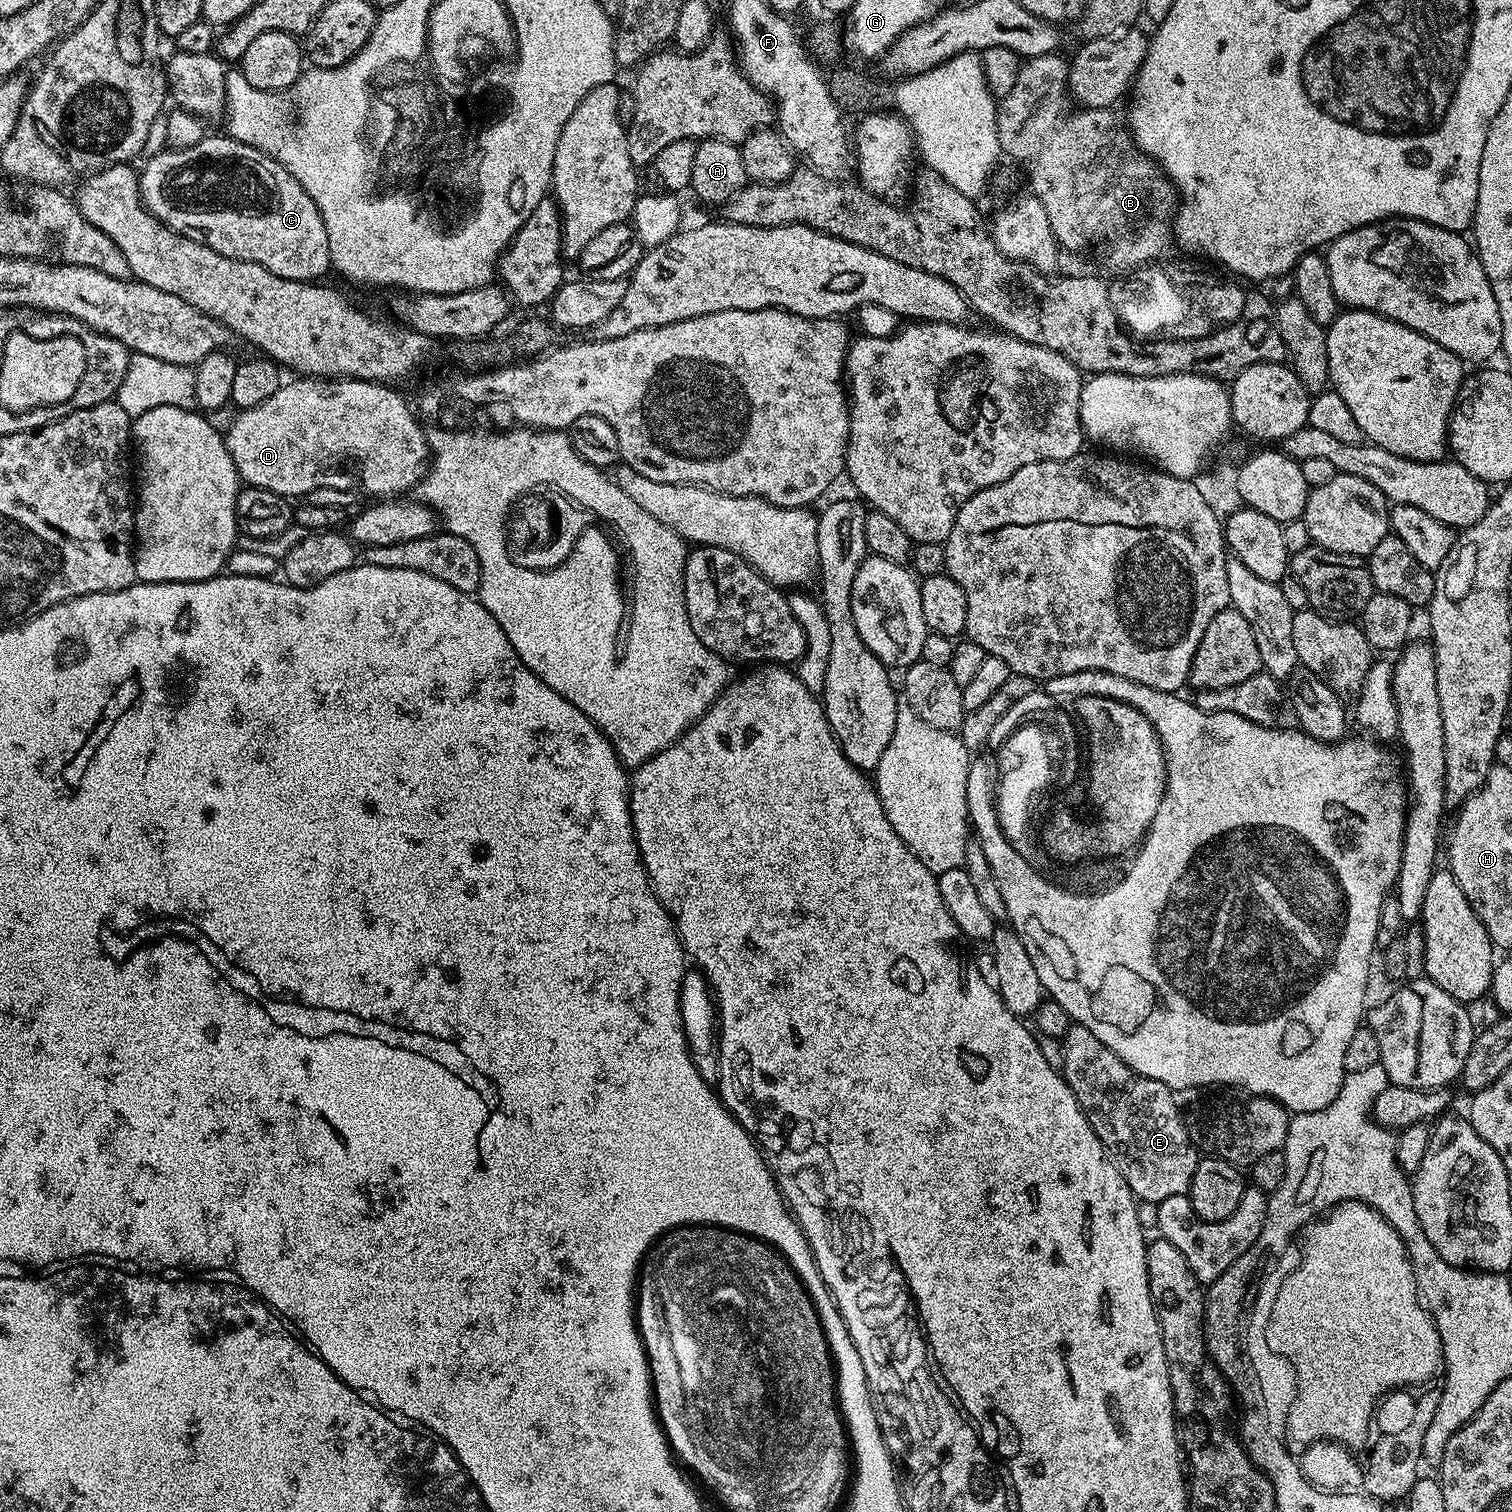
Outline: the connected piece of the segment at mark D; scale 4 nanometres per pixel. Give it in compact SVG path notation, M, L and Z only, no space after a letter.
M292 378L289 382L281 383L280 388L274 394L270 394L270 398L266 398L266 402L262 402L253 408L245 408L237 411L236 417L232 420L232 425L229 426L228 432L224 436L224 444L230 450L230 458L234 458L234 466L236 473L240 476L241 481L245 485L261 488L262 490L270 490L274 494L285 498L293 498L292 496L307 497L309 492L313 492L316 488L343 488L351 489L352 476L348 472L343 472L342 469L336 468L340 464L340 459L357 460L364 469L360 472L360 480L364 483L364 488L369 492L372 498L396 498L407 490L415 489L416 485L424 479L430 467L430 449L428 447L428 437L425 429L420 429L421 421L408 409L408 404L395 391L395 387L378 384L374 380L357 380L355 378Z

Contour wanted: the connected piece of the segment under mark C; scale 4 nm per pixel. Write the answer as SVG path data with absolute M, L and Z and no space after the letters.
M208 134L205 135L202 142L198 142L198 146L165 150L156 156L147 157L143 162L145 163L144 169L141 167L138 172L140 177L140 197L144 207L154 214L154 218L158 218L170 230L174 230L194 242L210 246L210 250L214 250L226 258L238 258L242 262L254 262L258 266L266 266L266 270L270 270L270 274L278 274L278 278L316 282L324 278L320 276L330 272L332 268L330 250L332 247L326 238L326 226L322 222L322 214L318 210L314 198L310 198L310 194L306 194L306 190L302 190L300 183L279 162L267 156L265 152L259 152L254 146L246 146L227 134L221 134L221 136Z

